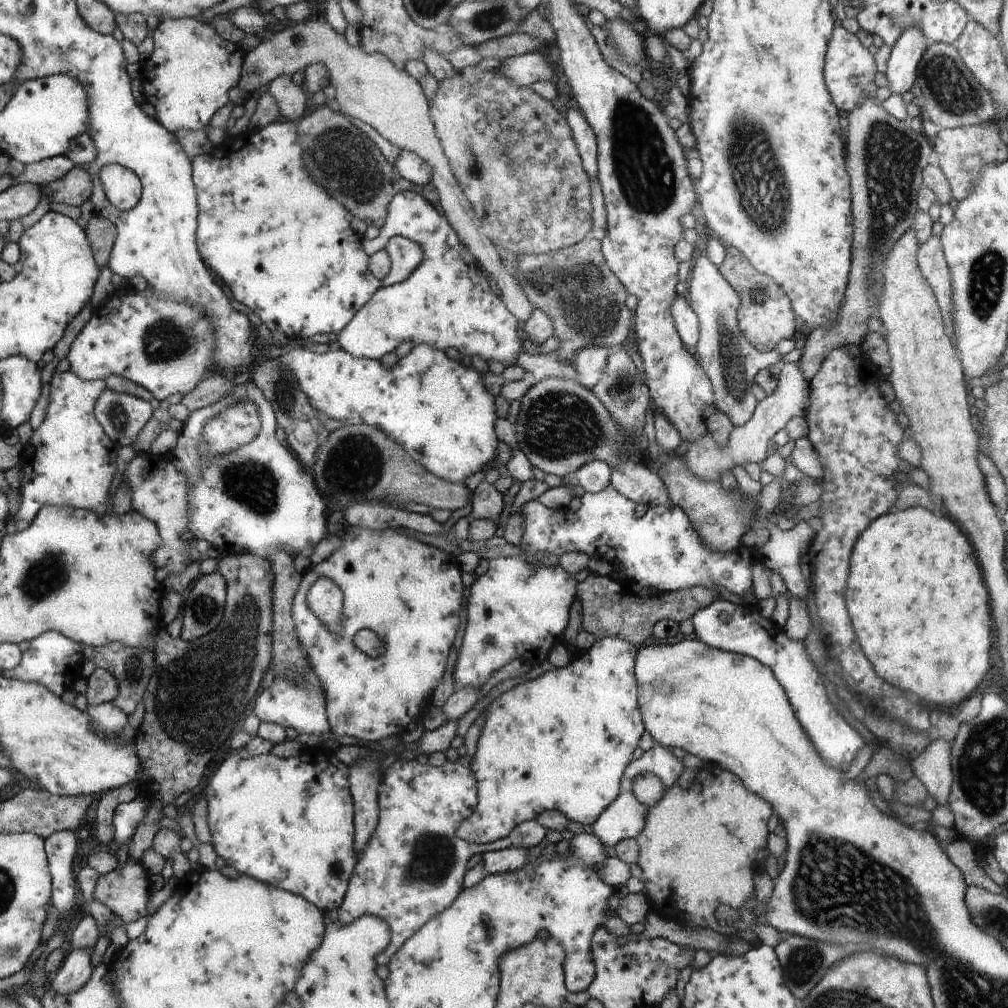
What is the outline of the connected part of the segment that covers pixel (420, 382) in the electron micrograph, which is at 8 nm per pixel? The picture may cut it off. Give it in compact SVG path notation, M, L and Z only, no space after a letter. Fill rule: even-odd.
M428 344L414 346L410 354L400 358L390 370L386 370L380 361L356 358L345 350L323 354L300 348L279 351L282 370L294 374L300 390L306 394L314 410L324 418L343 422L344 427L367 424L382 430L382 434L398 442L416 464L426 468L436 478L452 484L464 484L467 478L483 471L486 465L495 465L499 453L499 440L495 433L498 420L495 397L486 390L482 382L483 374L472 365L467 367L458 360L450 359L444 351L430 348Z

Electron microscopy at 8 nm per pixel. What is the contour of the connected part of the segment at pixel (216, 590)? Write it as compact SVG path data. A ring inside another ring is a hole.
M220 572L202 575L182 605L180 638L197 641L220 626L226 604L227 586Z

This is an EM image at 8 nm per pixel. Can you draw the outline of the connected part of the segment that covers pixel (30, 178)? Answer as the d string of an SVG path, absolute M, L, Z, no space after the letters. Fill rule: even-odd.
M58 155L34 164L26 164L23 171L12 178L12 186L22 183L46 186L50 182L64 178L74 168L74 165L72 160L66 158L66 155Z

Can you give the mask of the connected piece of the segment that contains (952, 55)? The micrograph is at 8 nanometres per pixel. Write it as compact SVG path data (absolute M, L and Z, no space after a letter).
M929 44L918 62L915 79L921 92L920 118L922 121L931 120L938 129L992 122L996 114L996 104L990 98L990 92L986 92L986 88L982 88L982 84L964 66L958 50L953 45Z

